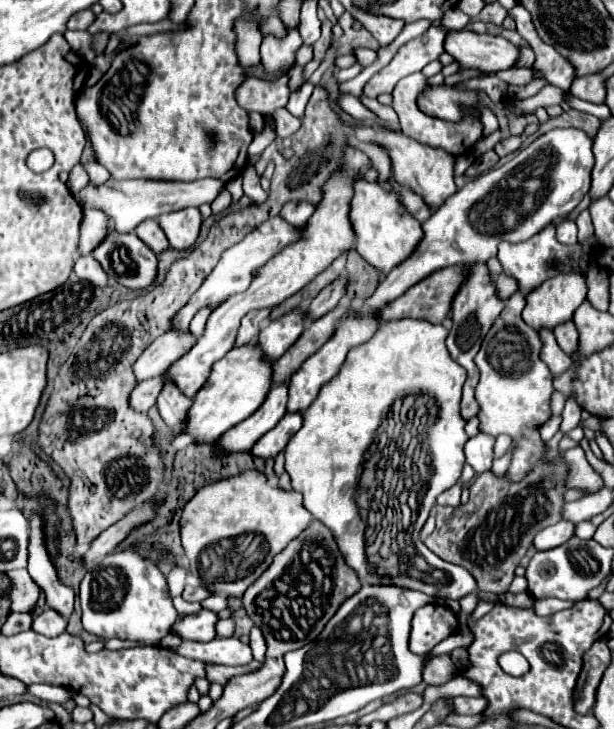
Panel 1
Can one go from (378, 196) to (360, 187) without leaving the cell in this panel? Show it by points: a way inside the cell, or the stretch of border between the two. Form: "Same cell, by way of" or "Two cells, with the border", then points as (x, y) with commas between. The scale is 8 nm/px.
Same cell, by way of (369, 190)

